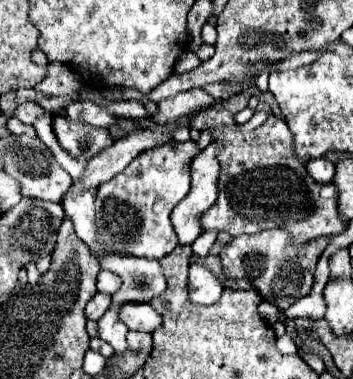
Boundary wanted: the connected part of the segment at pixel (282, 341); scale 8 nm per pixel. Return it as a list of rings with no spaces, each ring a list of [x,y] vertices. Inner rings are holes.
[[[285,333],[280,338],[277,338],[276,346],[279,351],[286,354],[294,354],[298,351],[297,346],[287,333]]]

